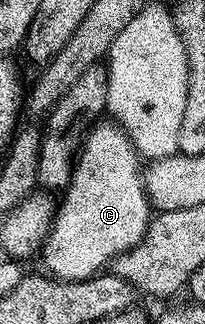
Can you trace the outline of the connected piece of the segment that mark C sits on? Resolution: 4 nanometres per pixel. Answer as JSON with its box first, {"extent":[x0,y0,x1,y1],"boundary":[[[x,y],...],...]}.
{"extent":[42,120,154,282],"boundary":[[[111,120],[97,121],[85,134],[76,155],[72,179],[68,181],[62,197],[64,199],[61,202],[59,199],[55,207],[52,226],[48,229],[48,239],[42,247],[45,266],[43,269],[61,282],[87,282],[89,278],[95,278],[107,267],[104,266],[107,262],[109,265],[119,254],[125,254],[144,239],[148,224],[154,217],[144,184],[142,158],[136,153],[134,144],[123,128]]]}

